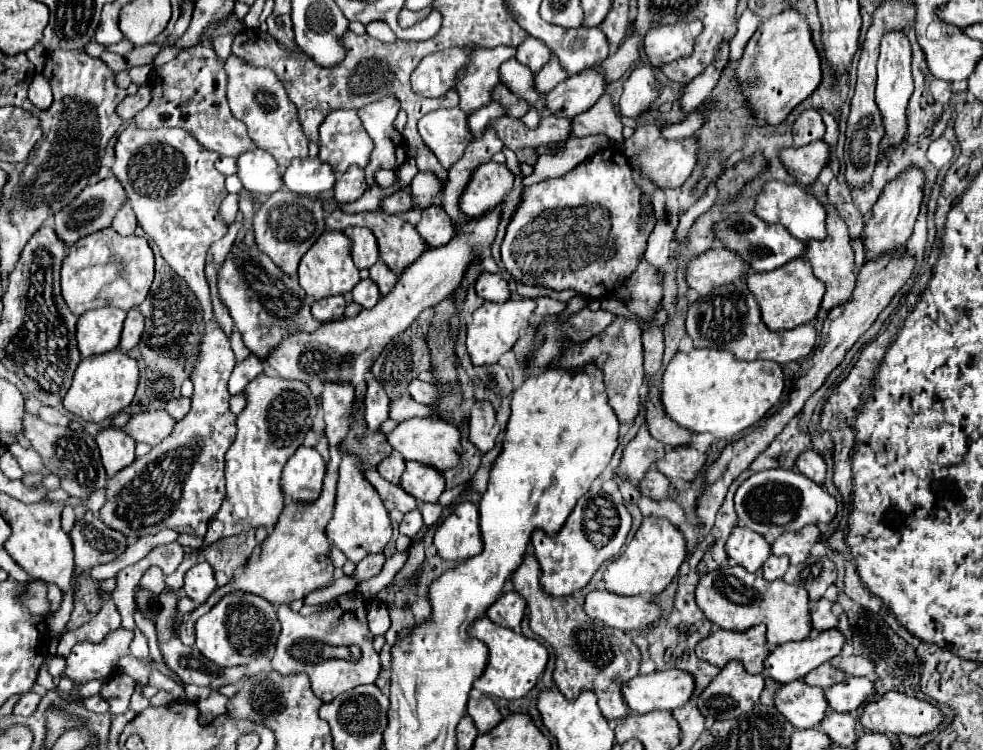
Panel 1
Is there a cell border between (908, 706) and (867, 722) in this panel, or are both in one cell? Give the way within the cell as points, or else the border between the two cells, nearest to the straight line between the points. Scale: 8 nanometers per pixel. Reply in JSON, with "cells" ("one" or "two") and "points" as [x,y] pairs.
{"cells":"one","points":[[878,726]]}

